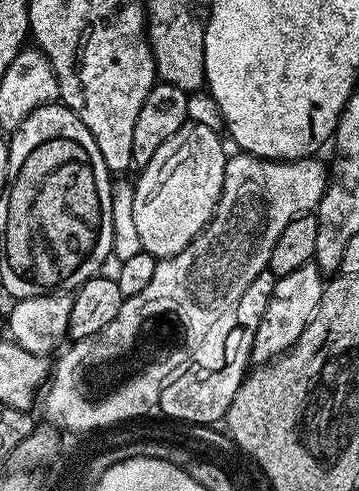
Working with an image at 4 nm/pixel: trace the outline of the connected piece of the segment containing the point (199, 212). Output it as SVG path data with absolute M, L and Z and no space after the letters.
M189 119L177 131L177 135L169 135L161 147L157 147L157 155L149 159L147 165L142 166L139 181L134 182L133 220L141 238L141 247L144 253L153 255L156 259L175 257L211 222L219 196L223 190L225 179L225 163L228 150L223 150L224 138L214 133L203 121Z

